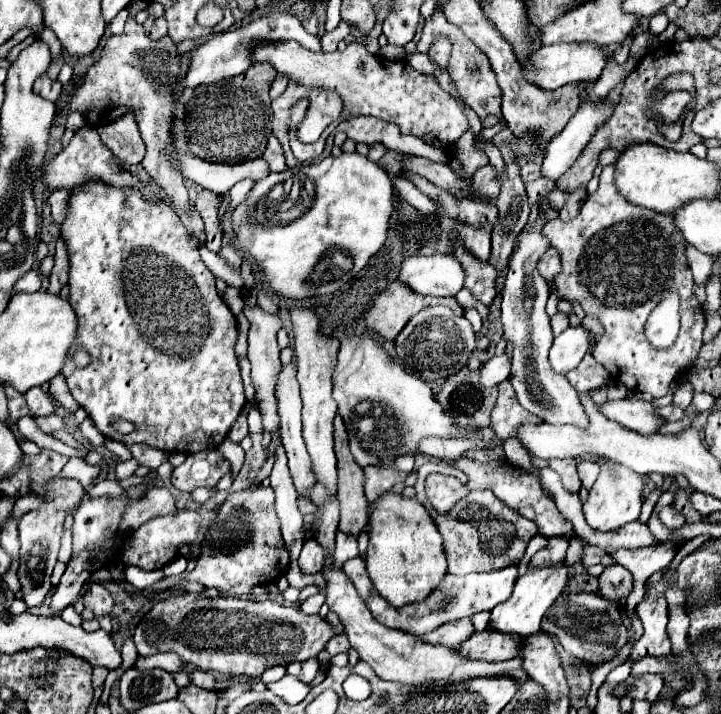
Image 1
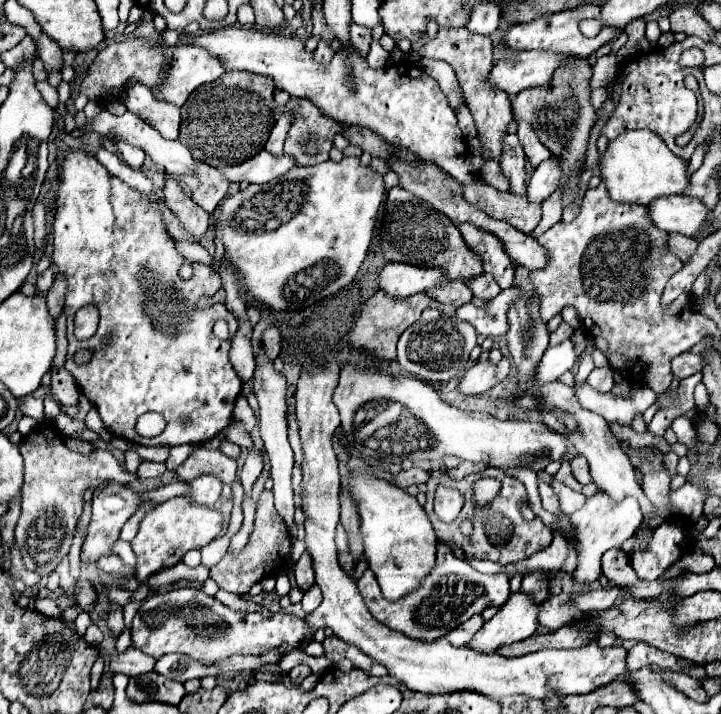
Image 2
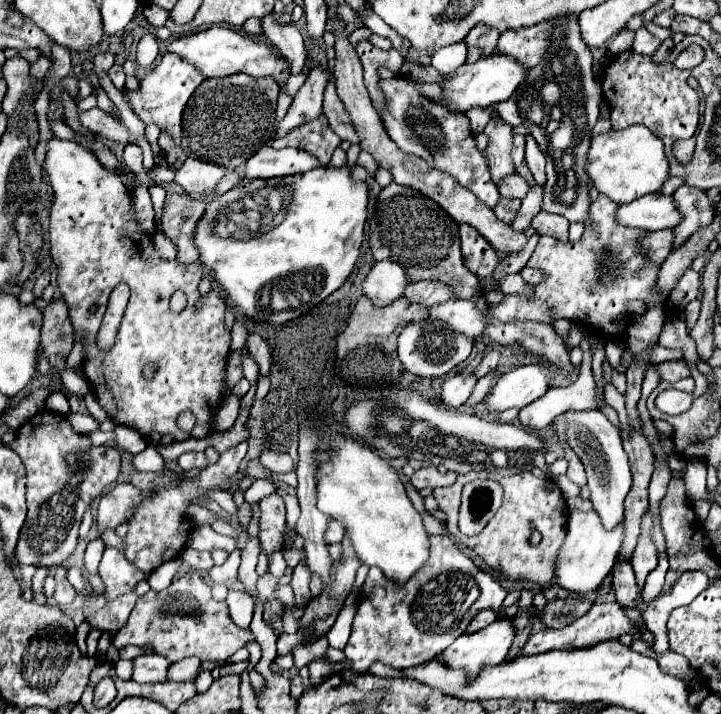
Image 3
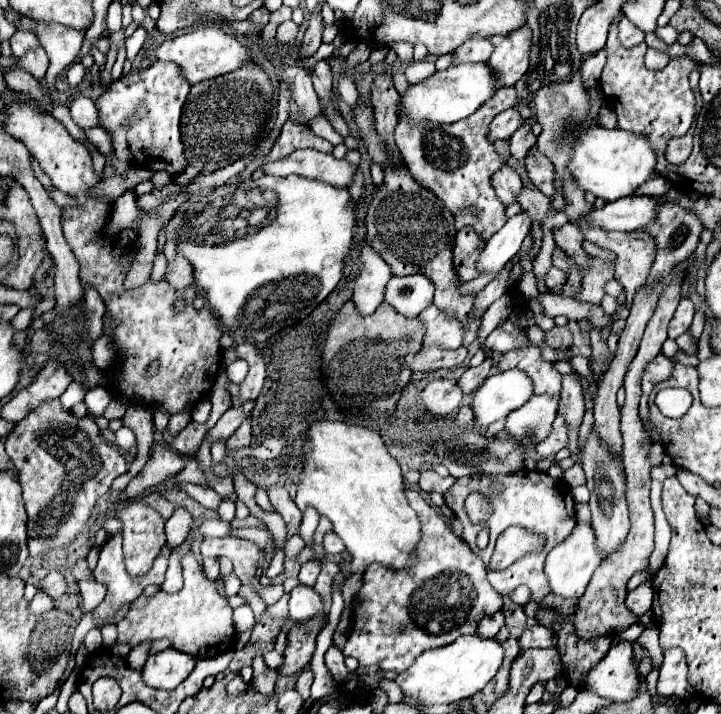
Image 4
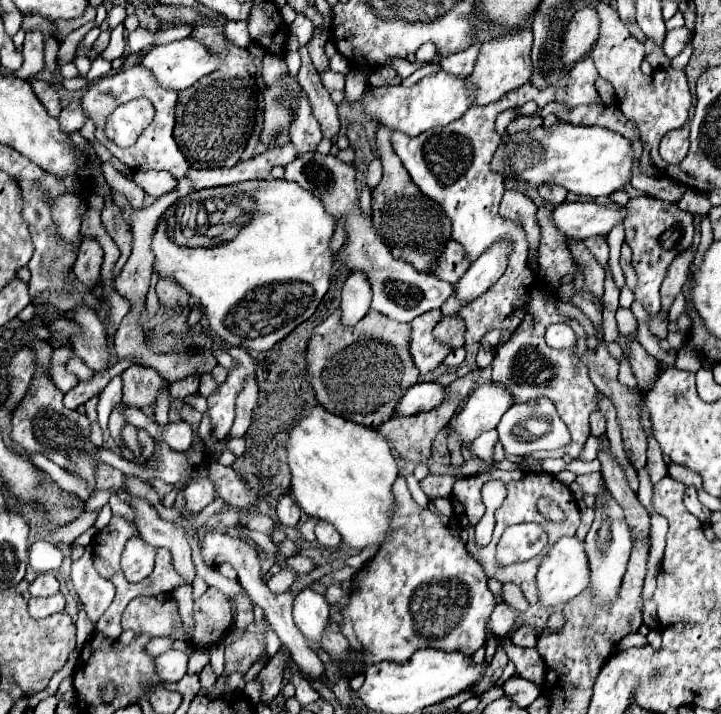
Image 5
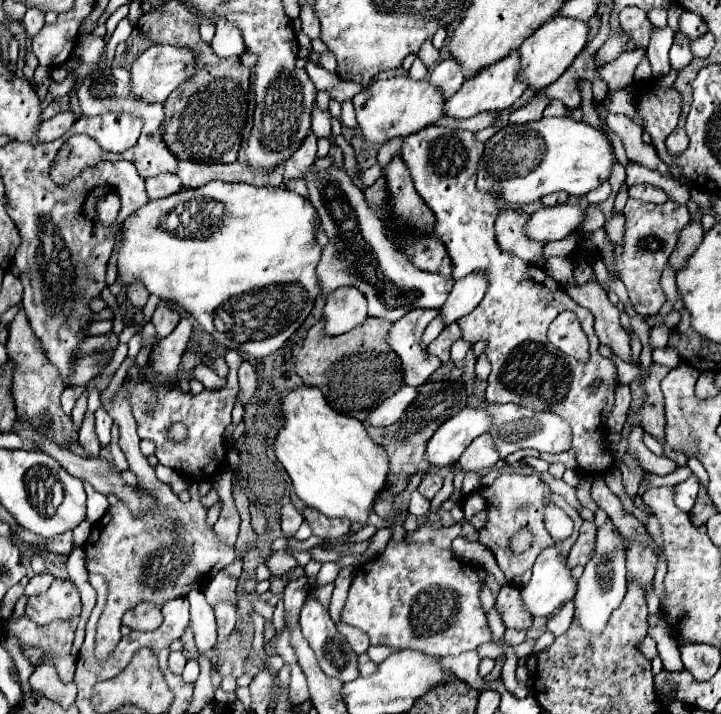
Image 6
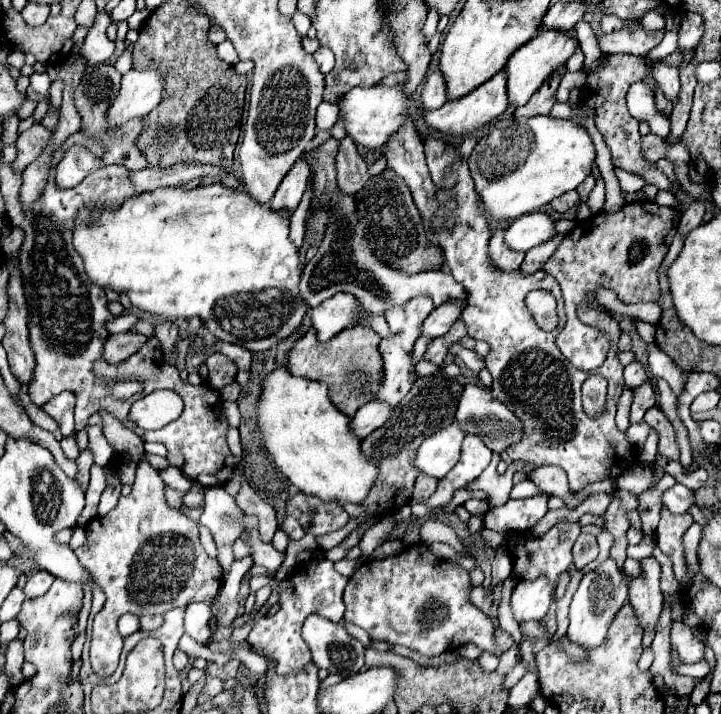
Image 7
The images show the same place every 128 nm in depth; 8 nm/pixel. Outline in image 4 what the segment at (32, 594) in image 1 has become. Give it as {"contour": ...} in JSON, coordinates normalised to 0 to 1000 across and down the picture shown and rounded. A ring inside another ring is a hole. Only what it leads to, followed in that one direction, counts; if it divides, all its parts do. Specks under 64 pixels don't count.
{"contour":[[[80,557],[64,560],[19,594],[8,613],[8,633],[28,661],[39,717],[42,779],[61,779],[94,765],[119,737],[133,700],[153,686],[158,669],[175,661],[172,639],[141,619],[133,591],[125,583],[105,585],[100,577],[86,574]]]}

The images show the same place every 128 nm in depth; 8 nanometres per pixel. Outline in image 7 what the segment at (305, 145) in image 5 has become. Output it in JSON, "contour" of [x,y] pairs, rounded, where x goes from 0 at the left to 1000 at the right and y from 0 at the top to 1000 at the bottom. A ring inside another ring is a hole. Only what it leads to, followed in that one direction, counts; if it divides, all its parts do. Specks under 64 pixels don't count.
{"contour":[[[413,224],[405,238],[399,241],[399,246],[394,246],[388,263],[383,266],[380,277],[374,280],[374,291],[388,297],[399,297],[405,300],[411,294],[411,289],[416,286],[416,277],[424,266],[424,258],[427,258],[427,230],[424,224]]]}

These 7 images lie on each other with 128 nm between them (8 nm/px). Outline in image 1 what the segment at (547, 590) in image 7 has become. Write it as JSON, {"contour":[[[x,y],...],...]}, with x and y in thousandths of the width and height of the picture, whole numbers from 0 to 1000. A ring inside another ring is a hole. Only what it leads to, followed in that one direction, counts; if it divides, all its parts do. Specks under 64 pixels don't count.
{"contour":[[[854,647],[835,650],[835,661],[832,661],[829,672],[824,675],[824,681],[818,683],[816,700],[810,703],[810,723],[813,723],[816,737],[824,742],[846,745],[871,731],[885,728],[888,709],[890,709],[890,681],[893,681],[893,675],[882,661],[863,655]]]}

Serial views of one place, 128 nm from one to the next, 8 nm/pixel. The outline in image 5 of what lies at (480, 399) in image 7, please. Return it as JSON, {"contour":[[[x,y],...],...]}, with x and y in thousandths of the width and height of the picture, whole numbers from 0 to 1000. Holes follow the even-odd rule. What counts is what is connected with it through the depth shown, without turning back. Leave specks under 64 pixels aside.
{"contour":[[[746,557],[730,566],[710,566],[691,594],[693,622],[699,625],[702,636],[727,639],[743,630],[774,630],[791,619],[791,606],[784,592],[775,584],[768,566],[757,557]]]}

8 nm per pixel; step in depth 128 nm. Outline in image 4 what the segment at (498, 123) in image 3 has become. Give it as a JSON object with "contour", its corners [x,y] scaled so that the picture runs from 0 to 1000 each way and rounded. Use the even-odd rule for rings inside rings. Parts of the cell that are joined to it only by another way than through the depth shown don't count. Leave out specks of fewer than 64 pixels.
{"contour":[[[699,232],[696,238],[691,238],[682,249],[682,261],[688,266],[688,275],[691,280],[699,286],[699,289],[707,289],[716,283],[721,266],[724,266],[724,252],[721,246],[707,235],[707,232]]]}

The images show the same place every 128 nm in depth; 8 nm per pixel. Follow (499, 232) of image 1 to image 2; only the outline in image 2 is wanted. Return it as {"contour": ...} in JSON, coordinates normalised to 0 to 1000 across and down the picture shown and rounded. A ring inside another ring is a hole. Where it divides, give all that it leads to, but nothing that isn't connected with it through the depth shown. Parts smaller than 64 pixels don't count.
{"contour":[[[705,188],[699,193],[699,213],[696,213],[693,232],[696,232],[699,246],[710,258],[707,269],[721,272],[721,275],[730,275],[730,255],[727,255],[730,238],[727,238],[727,230],[730,230],[730,218],[727,218],[727,210],[724,210],[724,204],[718,199],[718,190]]]}

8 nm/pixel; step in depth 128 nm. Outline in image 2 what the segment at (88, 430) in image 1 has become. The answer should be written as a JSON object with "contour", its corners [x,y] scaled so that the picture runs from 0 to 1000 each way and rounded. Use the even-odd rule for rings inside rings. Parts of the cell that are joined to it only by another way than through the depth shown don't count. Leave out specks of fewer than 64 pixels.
{"contour":[[[128,569],[128,574],[122,577],[122,583],[119,583],[119,597],[125,599],[125,602],[130,602],[130,605],[136,605],[139,611],[141,611],[141,616],[147,616],[147,619],[153,619],[155,616],[155,608],[144,599],[144,591],[139,588],[139,580],[133,577],[133,571]]]}

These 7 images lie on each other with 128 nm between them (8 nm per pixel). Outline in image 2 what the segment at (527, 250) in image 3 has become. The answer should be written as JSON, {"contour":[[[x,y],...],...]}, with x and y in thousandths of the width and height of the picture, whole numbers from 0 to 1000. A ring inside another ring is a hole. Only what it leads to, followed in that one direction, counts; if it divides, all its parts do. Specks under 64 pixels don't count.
{"contour":[[[771,266],[755,286],[752,286],[752,308],[749,314],[738,322],[738,331],[746,333],[749,328],[755,328],[763,317],[774,314],[779,308],[779,269]]]}

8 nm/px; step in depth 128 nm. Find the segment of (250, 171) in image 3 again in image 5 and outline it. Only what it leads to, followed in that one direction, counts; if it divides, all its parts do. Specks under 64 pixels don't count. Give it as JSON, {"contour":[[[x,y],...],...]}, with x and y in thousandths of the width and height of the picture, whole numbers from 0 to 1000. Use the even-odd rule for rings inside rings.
{"contour":[[[441,213],[422,216],[419,221],[411,221],[397,232],[397,252],[416,258],[422,266],[441,275],[455,294],[458,303],[469,311],[477,305],[477,322],[480,322],[480,339],[474,350],[466,356],[466,364],[472,364],[472,378],[491,384],[505,381],[510,384],[510,395],[516,398],[516,434],[549,448],[549,451],[569,451],[571,445],[610,431],[619,417],[630,409],[630,403],[605,389],[594,381],[580,381],[571,375],[571,370],[563,370],[560,364],[549,364],[544,353],[538,350],[538,342],[533,342],[533,333],[527,333],[519,322],[516,300],[508,300],[497,286],[497,269],[494,269],[494,238],[485,230],[472,227],[466,218],[449,218]]]}

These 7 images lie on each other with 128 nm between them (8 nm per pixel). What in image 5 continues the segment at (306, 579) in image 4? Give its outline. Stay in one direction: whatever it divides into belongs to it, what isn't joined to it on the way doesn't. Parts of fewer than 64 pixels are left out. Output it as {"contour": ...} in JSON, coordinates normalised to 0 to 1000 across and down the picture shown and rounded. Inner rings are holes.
{"contour":[[[419,776],[402,779],[402,782],[399,782],[399,793],[408,796],[413,804],[427,804],[427,801],[433,801],[433,798],[438,796],[438,790],[436,790],[430,782],[419,779]]]}

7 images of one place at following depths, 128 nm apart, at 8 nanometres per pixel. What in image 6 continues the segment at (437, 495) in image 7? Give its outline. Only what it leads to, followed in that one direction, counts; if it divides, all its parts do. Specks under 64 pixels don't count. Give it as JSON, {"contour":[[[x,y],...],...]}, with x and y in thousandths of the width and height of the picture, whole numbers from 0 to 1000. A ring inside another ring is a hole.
{"contour":[[[666,608],[644,630],[644,636],[632,647],[630,658],[632,661],[669,661],[669,658],[677,658],[677,655],[688,653],[691,644],[693,644],[693,639],[691,639],[691,633],[685,627],[682,611],[680,608]],[[580,686],[571,689],[571,700],[569,700],[566,717],[571,717],[574,723],[588,723],[588,720],[594,717],[594,711],[596,711],[596,700],[594,700],[594,697],[585,697],[585,695],[580,692]]]}

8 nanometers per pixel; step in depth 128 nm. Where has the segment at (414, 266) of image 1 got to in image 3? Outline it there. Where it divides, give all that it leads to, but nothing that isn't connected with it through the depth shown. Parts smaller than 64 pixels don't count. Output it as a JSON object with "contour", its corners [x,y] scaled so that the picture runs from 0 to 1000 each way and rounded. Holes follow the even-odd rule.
{"contour":[[[527,364],[516,373],[516,378],[505,392],[505,415],[510,415],[521,431],[524,429],[530,431],[552,420],[563,398],[566,389],[555,370],[541,364]]]}

